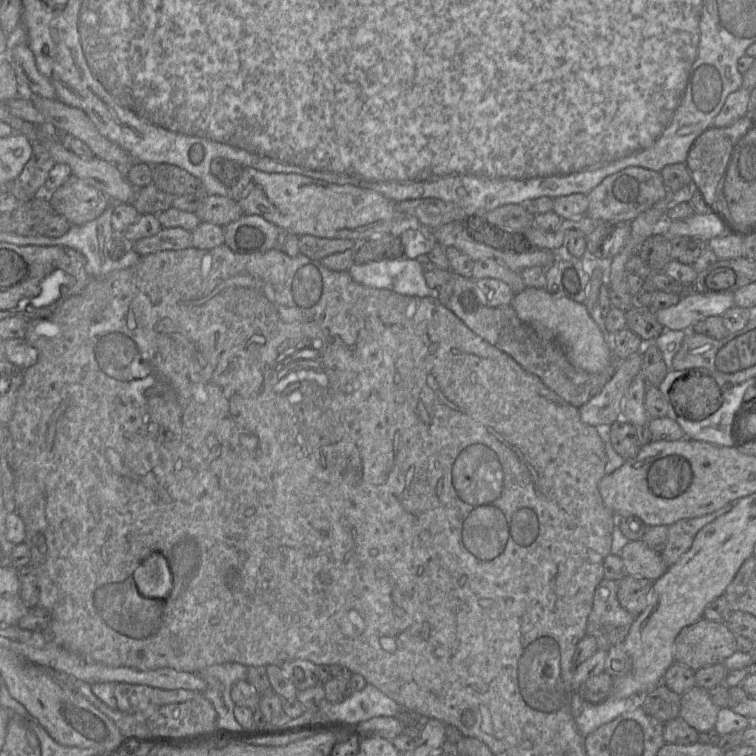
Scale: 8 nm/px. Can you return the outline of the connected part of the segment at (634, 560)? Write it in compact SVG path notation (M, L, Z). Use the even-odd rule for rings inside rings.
M642 540L629 541L619 556L630 576L656 581L668 570L660 553L650 549Z

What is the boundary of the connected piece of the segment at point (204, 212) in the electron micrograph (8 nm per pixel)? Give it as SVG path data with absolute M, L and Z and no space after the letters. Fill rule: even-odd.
M209 195L203 198L202 204L195 214L201 222L209 222L224 227L238 220L244 212L230 196Z

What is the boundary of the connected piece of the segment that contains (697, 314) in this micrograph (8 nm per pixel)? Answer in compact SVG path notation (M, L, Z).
M690 292L682 296L678 304L655 311L664 330L689 331L698 321L710 316L722 316L734 306L732 292L698 294Z

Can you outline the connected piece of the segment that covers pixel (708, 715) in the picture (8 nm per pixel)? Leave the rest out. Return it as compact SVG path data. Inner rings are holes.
M694 686L681 695L679 716L699 733L715 727L718 711L704 688Z

